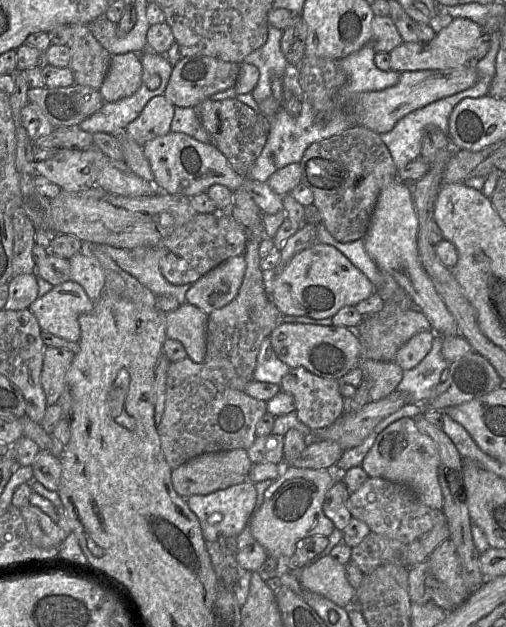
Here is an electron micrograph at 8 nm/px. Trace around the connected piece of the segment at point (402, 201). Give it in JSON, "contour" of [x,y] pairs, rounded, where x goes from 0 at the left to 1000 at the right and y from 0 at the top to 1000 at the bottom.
{"contour":[[[789,285],[751,306],[729,362],[719,376],[719,396],[753,434],[765,434],[812,472],[816,482],[848,510],[858,531],[872,537],[909,534],[899,507],[866,470],[858,453],[836,427],[824,392],[826,346],[814,298]]]}

